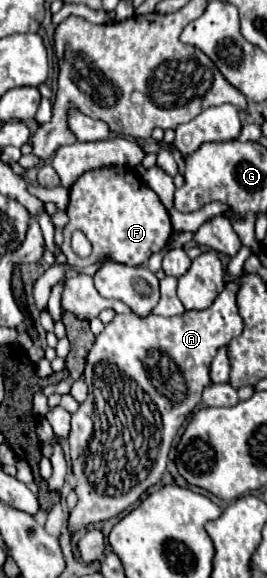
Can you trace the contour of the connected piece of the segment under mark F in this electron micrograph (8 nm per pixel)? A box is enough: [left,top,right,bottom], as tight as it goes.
[62,167,172,269]

